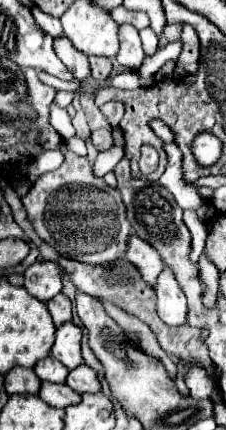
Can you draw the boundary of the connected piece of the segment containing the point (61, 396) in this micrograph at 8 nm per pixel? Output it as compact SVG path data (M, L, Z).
M42 383L42 389L38 395L50 407L58 407L58 409L76 405L80 401L80 395L76 391L72 391L66 383L60 383L60 385L58 383Z

